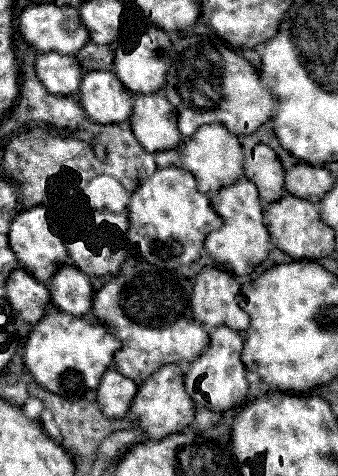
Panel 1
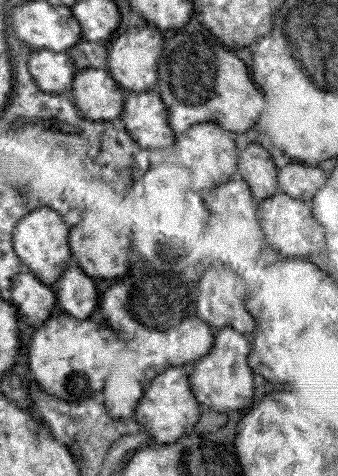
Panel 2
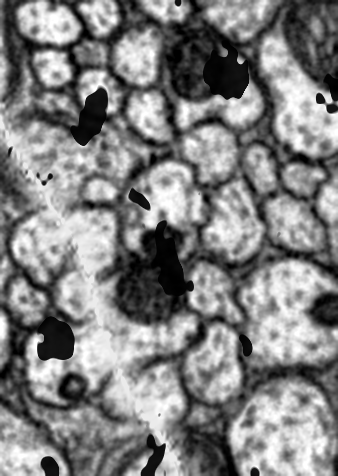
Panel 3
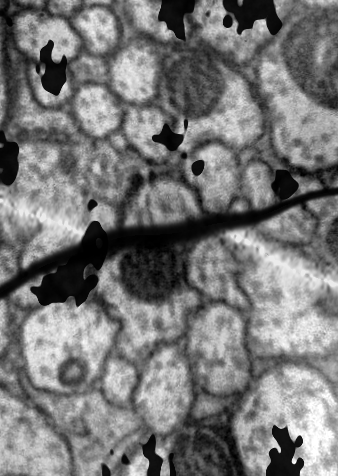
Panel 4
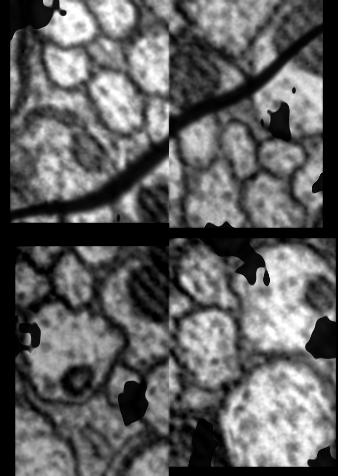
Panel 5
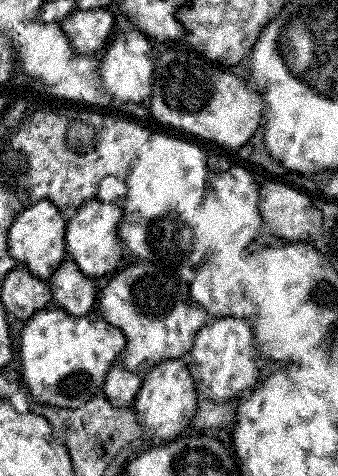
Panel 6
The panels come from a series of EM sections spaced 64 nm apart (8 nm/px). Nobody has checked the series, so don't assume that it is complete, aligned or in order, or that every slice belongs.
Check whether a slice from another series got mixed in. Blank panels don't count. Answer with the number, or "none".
none

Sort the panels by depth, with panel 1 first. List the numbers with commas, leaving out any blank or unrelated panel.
1, 2, 3, 4, 5, 6

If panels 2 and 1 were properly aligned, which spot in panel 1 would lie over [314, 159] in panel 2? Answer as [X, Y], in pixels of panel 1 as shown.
[320, 161]

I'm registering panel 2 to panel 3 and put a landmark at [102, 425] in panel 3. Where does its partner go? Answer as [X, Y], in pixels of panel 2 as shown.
[105, 422]

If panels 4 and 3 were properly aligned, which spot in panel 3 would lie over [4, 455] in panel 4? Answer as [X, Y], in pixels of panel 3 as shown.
[2, 470]

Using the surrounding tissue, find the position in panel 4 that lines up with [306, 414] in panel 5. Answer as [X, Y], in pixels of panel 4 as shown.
[315, 416]

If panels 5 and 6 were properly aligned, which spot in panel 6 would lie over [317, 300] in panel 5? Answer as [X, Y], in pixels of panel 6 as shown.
[321, 299]

